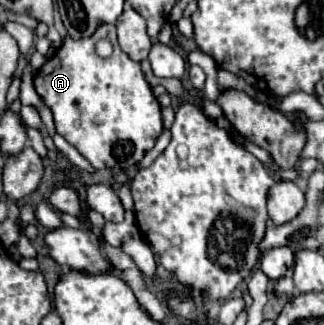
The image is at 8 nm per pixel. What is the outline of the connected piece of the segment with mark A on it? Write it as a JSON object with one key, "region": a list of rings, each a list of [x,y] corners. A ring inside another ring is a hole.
{"region":[[[99,24],[99,28],[89,38],[63,38],[61,48],[55,52],[53,58],[49,58],[35,74],[33,78],[35,92],[39,94],[41,102],[51,110],[55,130],[77,148],[81,156],[85,156],[93,168],[109,168],[109,170],[125,170],[129,166],[135,166],[145,152],[149,152],[155,146],[155,140],[159,138],[163,130],[161,122],[161,106],[157,98],[151,92],[151,86],[147,84],[141,66],[127,58],[123,50],[117,44],[117,34],[113,24]],[[105,38],[113,44],[113,54],[109,58],[101,58],[95,52],[95,44]]]}

